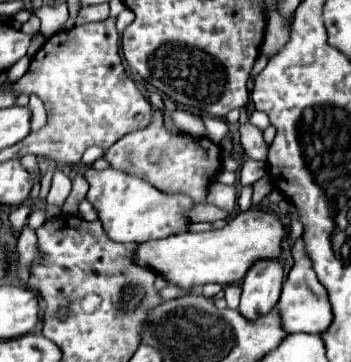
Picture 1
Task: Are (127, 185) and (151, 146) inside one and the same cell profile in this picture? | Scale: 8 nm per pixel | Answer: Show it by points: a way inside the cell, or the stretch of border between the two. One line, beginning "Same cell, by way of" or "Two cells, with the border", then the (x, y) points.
Two cells, with the border (111, 167), (121, 170), (126, 174), (136, 176), (136, 178), (141, 178), (144, 182), (151, 184), (154, 188), (166, 194), (185, 194), (195, 203)

